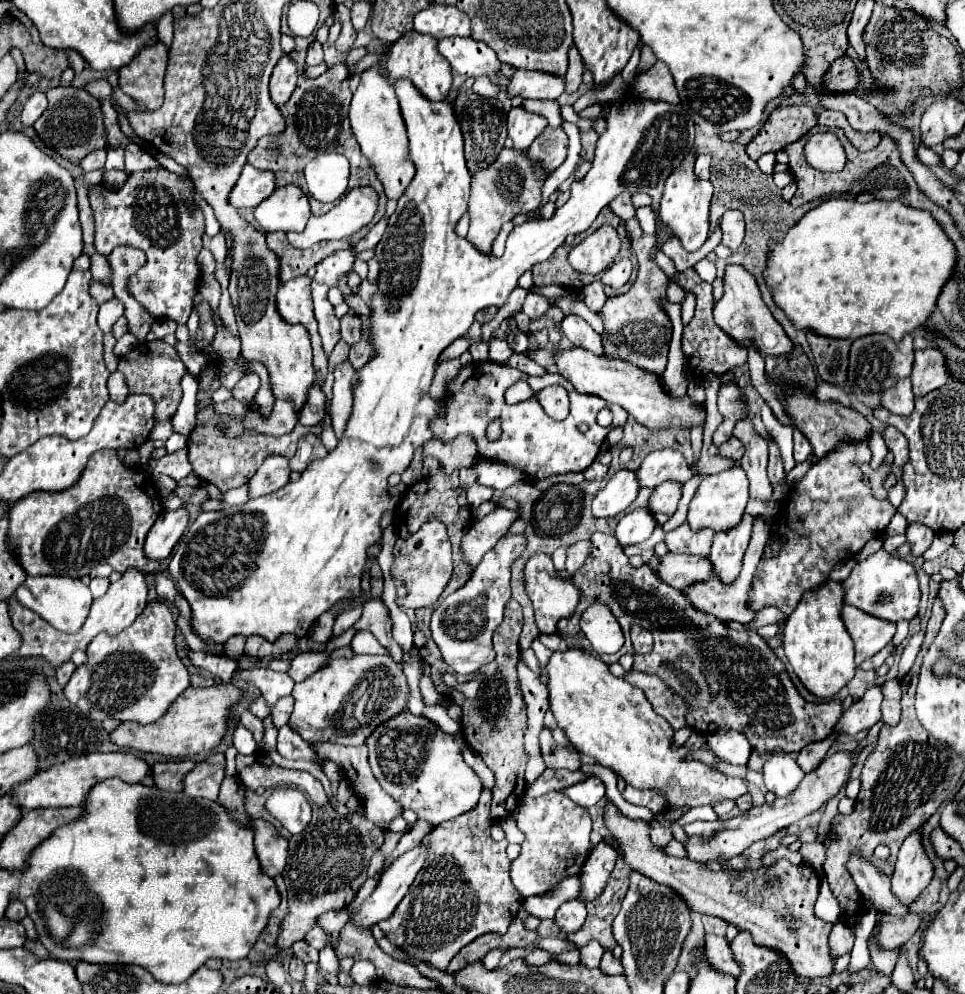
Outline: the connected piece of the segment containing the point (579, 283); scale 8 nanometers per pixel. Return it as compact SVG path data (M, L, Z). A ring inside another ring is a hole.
M563 243L554 251L554 255L548 261L534 265L532 267L534 285L540 285L540 287L562 285L562 287L582 289L586 283L590 283L588 279L600 279L600 275L598 277L584 277L582 273L578 273L570 266L567 257L572 247L572 245ZM546 271L550 271L550 275L546 275Z

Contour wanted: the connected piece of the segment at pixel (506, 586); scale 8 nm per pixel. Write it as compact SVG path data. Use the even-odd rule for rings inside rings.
M524 535L500 539L488 555L480 561L474 575L454 593L450 593L432 613L430 631L434 643L440 647L444 661L460 675L472 675L486 663L494 661L492 633L502 623L504 609L510 601L510 567L522 555L526 545Z

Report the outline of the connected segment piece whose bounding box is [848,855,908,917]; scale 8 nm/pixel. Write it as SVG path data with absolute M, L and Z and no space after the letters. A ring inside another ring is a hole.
M854 855L848 861L848 871L854 877L854 883L858 885L860 893L880 911L890 913L890 915L898 915L898 917L906 917L908 915L908 907L900 903L900 899L892 893L890 887L890 877L882 875L874 865L870 865L868 861L864 861L860 855Z

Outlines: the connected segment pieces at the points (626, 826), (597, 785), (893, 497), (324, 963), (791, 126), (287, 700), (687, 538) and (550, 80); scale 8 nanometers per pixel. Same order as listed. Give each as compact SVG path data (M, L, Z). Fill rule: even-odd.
M612 801L604 807L604 823L610 837L618 843L624 861L648 879L674 889L690 909L716 915L734 923L738 929L748 929L756 945L778 947L778 951L788 955L792 969L802 977L828 977L832 973L834 961L828 959L828 935L834 925L814 915L820 879L810 865L792 865L782 859L768 869L760 867L756 871L746 871L742 877L728 877L722 871L714 873L688 859L670 857L664 849L654 847L650 841L650 823L626 817ZM772 877L778 877L780 885L766 887L766 881Z
M588 777L582 783L566 787L562 793L580 807L592 807L604 797L604 783L598 777Z
M892 466L892 472L897 477L897 483L888 491L888 501L892 501L894 507L898 507L904 499L904 485L902 482L902 469Z
M326 945L324 949L320 949L320 961L318 961L318 967L324 969L326 973L330 973L332 977L338 975L338 959L336 959L336 955L334 955L332 945Z
M807 106L794 111L794 115L798 117L792 117L792 111L788 111L788 117L768 117L760 133L746 145L748 155L758 161L758 157L764 153L776 153L798 141L818 123L817 114Z
M292 695L278 699L278 703L272 709L272 721L274 721L276 727L282 727L282 725L288 723L290 713L292 713L292 707L294 707L294 697Z
M682 523L674 531L666 533L666 545L670 553L686 553L686 555L704 555L708 557L710 545L712 545L712 529L700 529L692 531L688 523Z
M518 69L508 85L508 97L520 95L524 99L558 99L564 93L564 77L546 71Z

